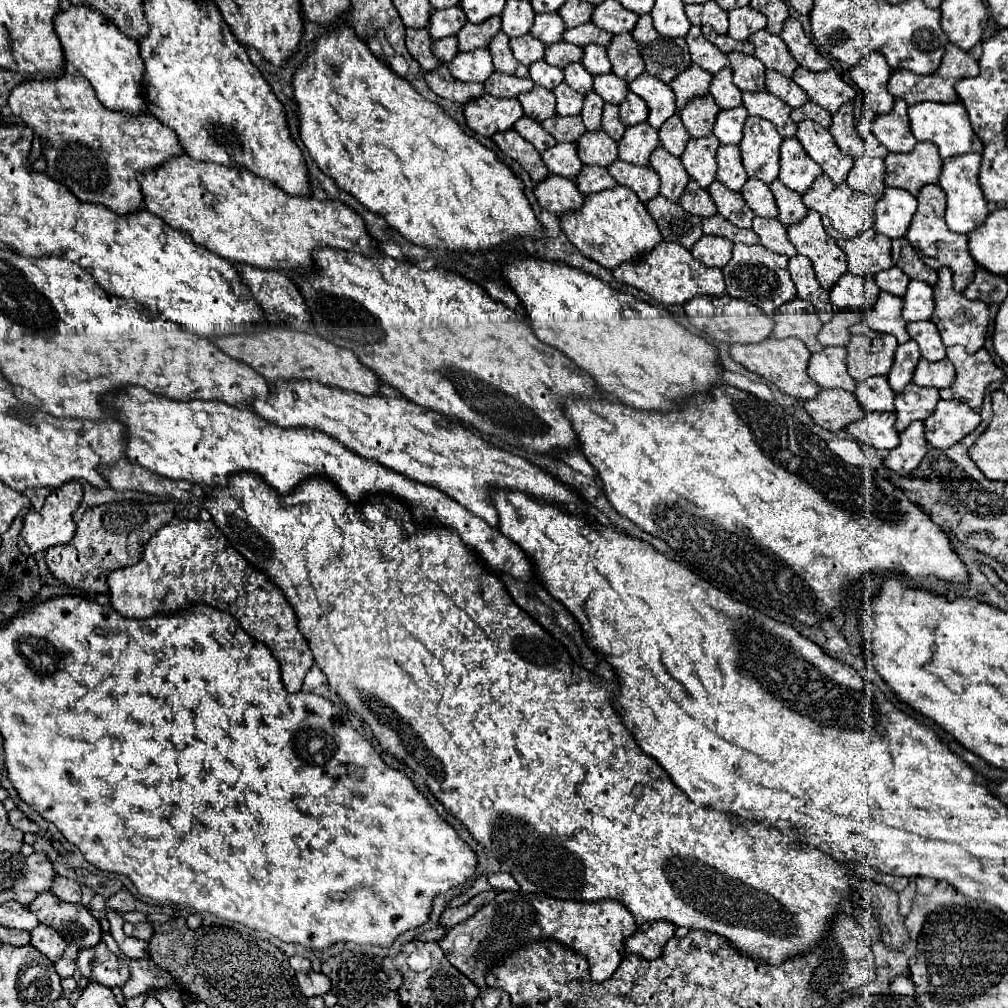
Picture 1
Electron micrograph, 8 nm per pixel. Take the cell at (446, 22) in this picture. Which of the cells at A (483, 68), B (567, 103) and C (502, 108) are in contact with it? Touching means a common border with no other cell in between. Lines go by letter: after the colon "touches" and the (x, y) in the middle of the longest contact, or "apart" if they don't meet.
A: apart
B: apart
C: apart

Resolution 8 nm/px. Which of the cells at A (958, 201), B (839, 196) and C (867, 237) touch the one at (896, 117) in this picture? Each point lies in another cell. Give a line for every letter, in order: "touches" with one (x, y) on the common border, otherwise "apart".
A: apart
B: apart
C: apart

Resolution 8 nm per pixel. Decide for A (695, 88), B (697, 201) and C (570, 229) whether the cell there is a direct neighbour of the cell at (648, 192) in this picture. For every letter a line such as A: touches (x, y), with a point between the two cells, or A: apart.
A: apart
B: apart
C: touches (632, 191)

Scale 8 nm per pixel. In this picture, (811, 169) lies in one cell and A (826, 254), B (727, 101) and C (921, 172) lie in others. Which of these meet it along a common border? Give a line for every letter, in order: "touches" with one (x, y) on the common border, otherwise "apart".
A: apart
B: apart
C: apart

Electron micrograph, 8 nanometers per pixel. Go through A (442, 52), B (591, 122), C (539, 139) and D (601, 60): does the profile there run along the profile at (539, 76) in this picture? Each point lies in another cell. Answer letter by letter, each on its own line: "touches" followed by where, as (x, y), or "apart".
A: apart
B: apart
C: apart
D: apart

